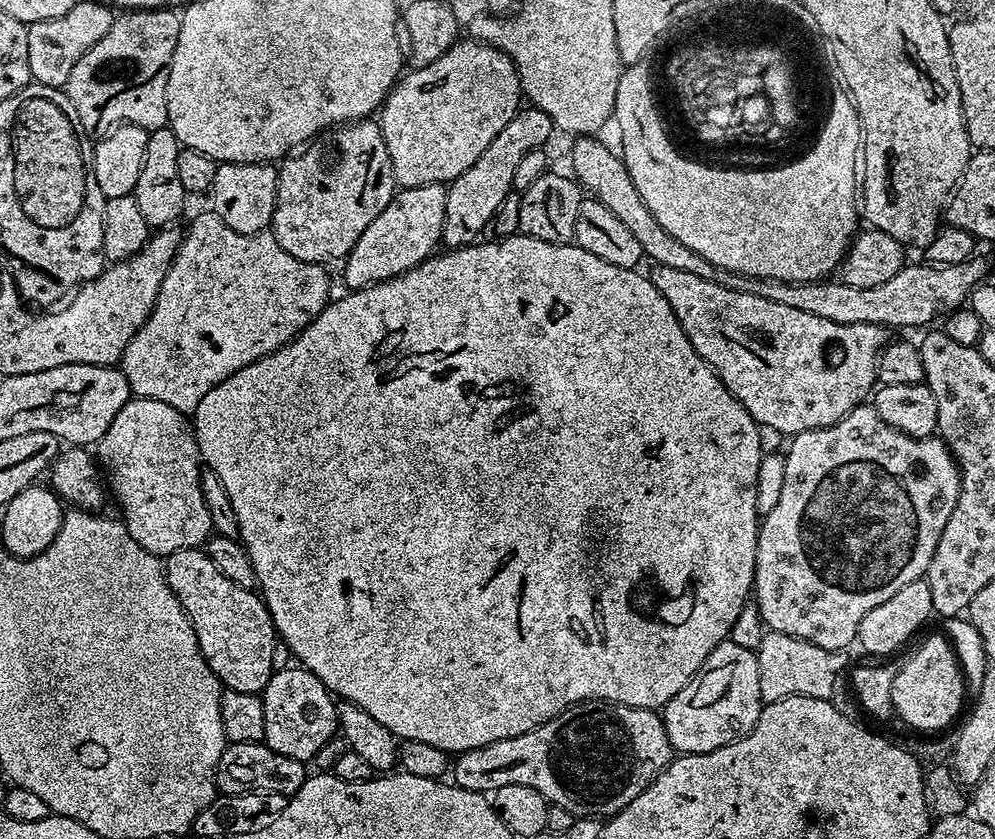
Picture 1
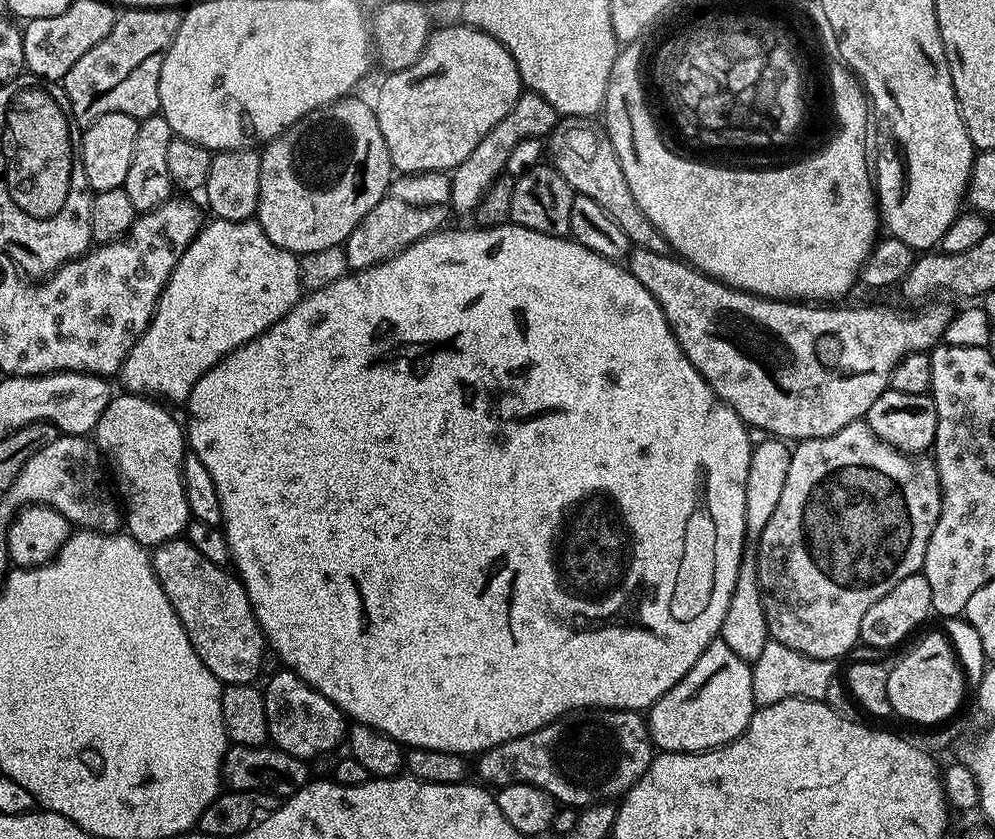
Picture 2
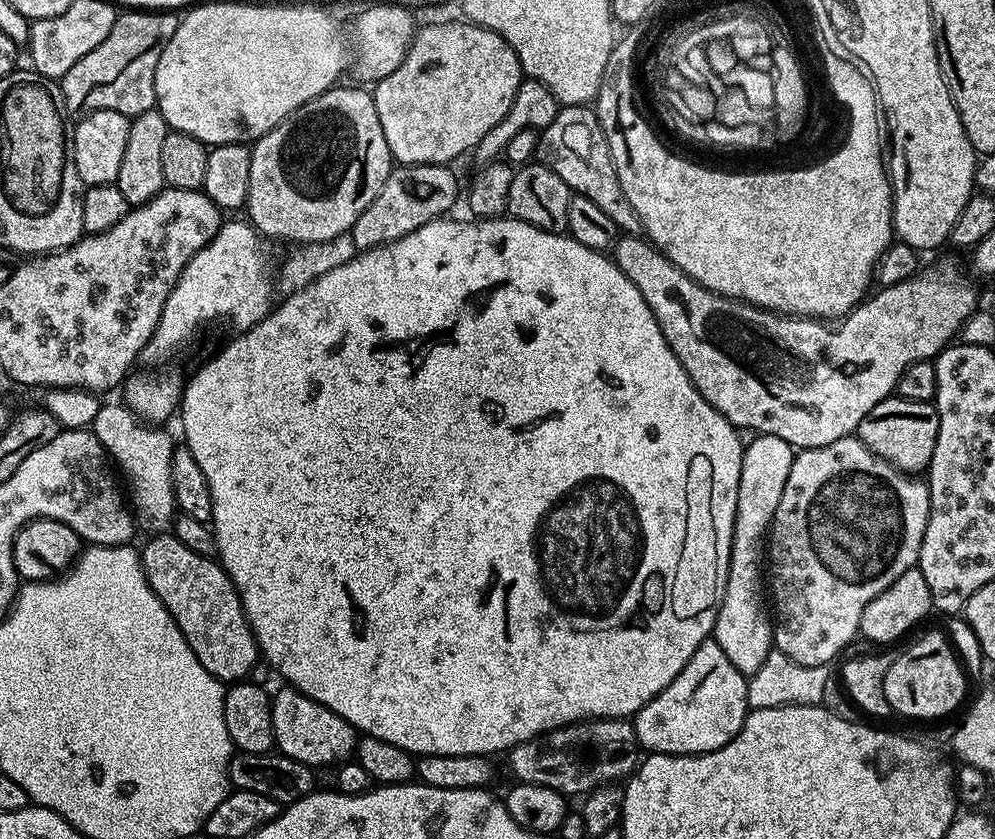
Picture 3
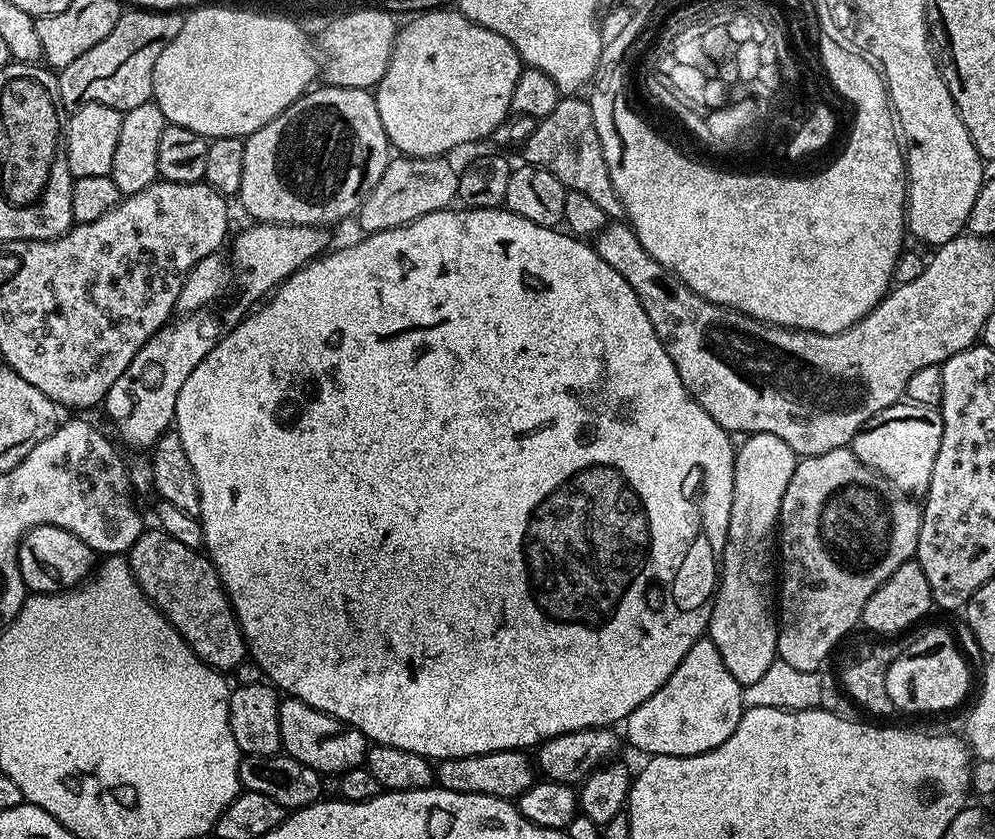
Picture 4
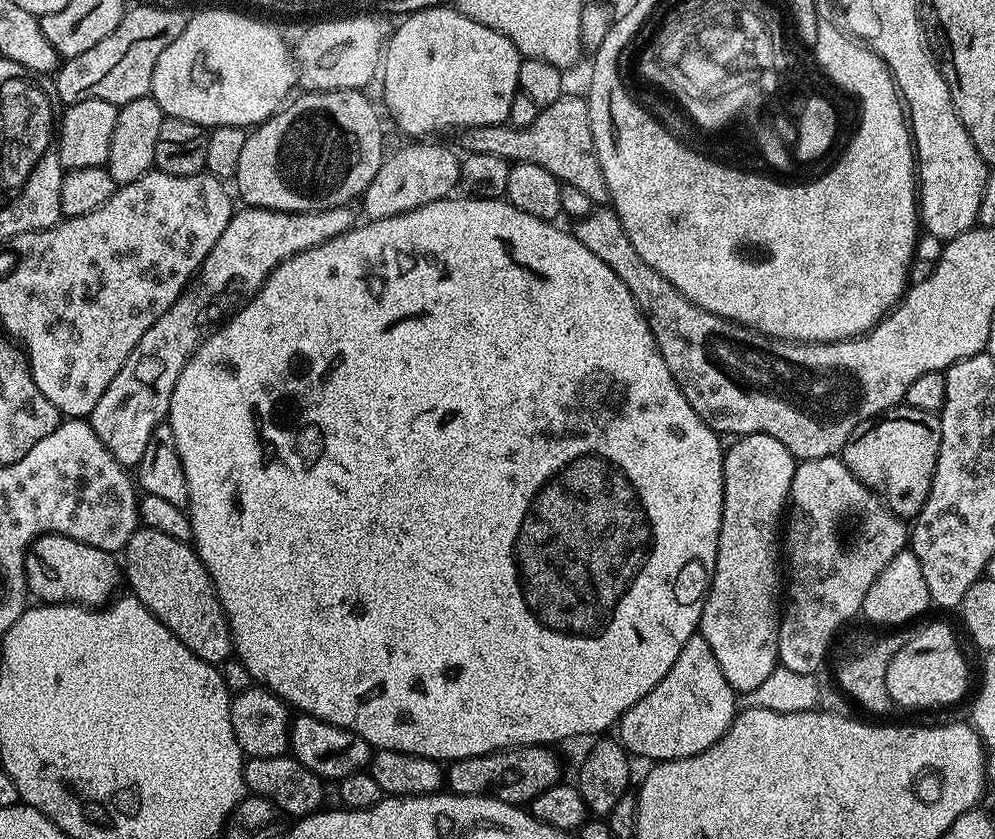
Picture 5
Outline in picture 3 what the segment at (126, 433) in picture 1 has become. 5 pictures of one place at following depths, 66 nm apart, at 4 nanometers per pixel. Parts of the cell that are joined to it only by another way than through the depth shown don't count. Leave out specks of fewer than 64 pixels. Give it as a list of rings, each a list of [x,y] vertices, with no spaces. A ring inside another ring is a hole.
[[[123,402],[101,403],[90,426],[90,430],[108,453],[111,463],[118,469],[122,480],[124,475],[123,483],[126,485],[126,496],[130,501],[136,527],[141,533],[148,532],[144,534],[167,533],[173,527],[174,517],[178,512],[170,474],[174,441],[160,428],[163,427],[138,422],[136,413],[131,412]]]

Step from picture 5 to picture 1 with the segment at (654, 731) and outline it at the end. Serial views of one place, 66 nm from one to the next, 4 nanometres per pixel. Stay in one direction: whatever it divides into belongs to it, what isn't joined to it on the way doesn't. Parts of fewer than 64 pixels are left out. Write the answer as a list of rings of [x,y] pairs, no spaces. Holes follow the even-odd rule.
[[[729,638],[710,650],[694,678],[664,704],[666,738],[670,738],[670,746],[677,753],[706,754],[741,740],[758,722],[761,707],[756,653]]]

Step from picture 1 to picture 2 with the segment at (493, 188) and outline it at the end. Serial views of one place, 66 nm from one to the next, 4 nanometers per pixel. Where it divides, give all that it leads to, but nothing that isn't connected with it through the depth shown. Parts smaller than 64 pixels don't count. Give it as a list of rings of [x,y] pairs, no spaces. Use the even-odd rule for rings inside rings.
[[[521,91],[518,102],[514,102],[510,114],[506,114],[506,118],[502,118],[502,122],[498,122],[498,126],[494,126],[494,130],[490,130],[490,134],[486,134],[486,138],[482,138],[478,146],[474,146],[474,151],[470,154],[470,158],[466,158],[466,162],[452,169],[450,173],[451,211],[475,213],[484,195],[505,171],[506,158],[510,158],[514,146],[518,146],[518,142],[526,138],[547,137],[557,123],[558,113],[554,110],[554,106],[550,106],[550,102],[546,102],[546,98],[542,98],[537,92]]]

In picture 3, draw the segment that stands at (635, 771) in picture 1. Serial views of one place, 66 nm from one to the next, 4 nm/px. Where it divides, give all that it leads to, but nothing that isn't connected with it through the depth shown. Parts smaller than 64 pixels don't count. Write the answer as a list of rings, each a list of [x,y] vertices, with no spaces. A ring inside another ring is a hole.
[[[602,718],[580,720],[565,728],[545,732],[535,740],[516,744],[508,749],[506,759],[513,781],[550,786],[550,790],[563,792],[565,797],[580,798],[595,788],[627,781],[642,759],[642,749],[631,719]]]

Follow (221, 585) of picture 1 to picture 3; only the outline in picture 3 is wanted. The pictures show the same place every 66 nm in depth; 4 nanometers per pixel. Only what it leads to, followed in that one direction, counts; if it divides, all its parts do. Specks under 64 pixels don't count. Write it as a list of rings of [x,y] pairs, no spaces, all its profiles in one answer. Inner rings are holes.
[[[156,534],[139,549],[140,565],[144,567],[150,590],[158,594],[162,606],[174,618],[178,630],[194,650],[198,662],[214,681],[240,682],[256,660],[261,659],[260,647],[244,613],[234,582],[224,573],[224,568],[213,557],[194,554],[182,546],[174,534]]]

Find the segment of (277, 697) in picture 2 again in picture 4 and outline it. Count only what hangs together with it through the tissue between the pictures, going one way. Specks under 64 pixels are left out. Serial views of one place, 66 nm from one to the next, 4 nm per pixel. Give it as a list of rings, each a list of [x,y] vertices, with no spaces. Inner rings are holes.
[[[291,698],[281,699],[278,710],[278,730],[280,747],[286,755],[321,774],[327,772],[339,774],[361,767],[365,763],[370,747],[369,741],[365,740],[363,734],[354,726],[344,724],[322,710],[314,710],[306,706],[306,702]]]

